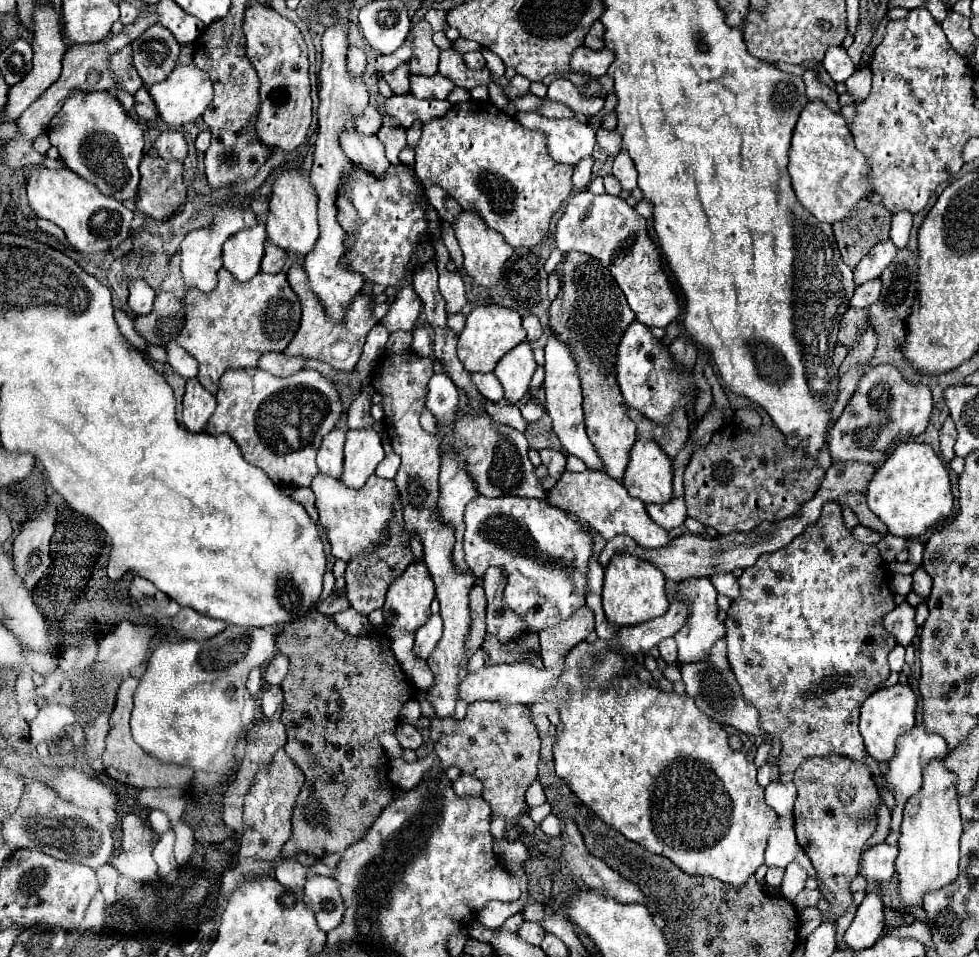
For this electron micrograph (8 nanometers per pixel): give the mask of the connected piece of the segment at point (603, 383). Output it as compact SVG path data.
M570 251L564 255L560 271L562 287L550 305L550 331L558 335L560 343L570 347L578 365L588 437L604 461L606 473L612 479L622 481L628 451L636 441L636 425L626 411L622 393L618 391L618 381L614 379L614 359L618 357L618 339L622 339L622 331L626 331L636 317L628 307L622 289L610 271L600 265L600 261L578 251Z

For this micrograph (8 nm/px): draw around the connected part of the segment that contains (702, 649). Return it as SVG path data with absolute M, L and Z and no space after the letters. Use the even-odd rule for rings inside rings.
M700 577L700 579L688 579L680 585L680 599L690 603L690 617L686 621L686 625L674 635L676 643L678 643L678 665L686 665L686 663L698 663L698 661L706 661L710 657L712 647L726 637L726 627L722 621L718 621L718 605L716 605L716 589L710 585L708 577Z

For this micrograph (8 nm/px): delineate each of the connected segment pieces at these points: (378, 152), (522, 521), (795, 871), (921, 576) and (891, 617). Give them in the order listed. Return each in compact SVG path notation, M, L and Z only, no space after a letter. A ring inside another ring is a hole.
M344 131L340 143L344 153L356 167L370 175L376 175L376 179L382 179L382 175L386 175L390 163L384 155L384 145L378 137L366 137L358 131Z
M478 497L466 505L464 523L464 553L470 571L476 577L482 577L492 565L498 565L506 571L508 585L504 589L504 601L514 613L524 619L526 631L542 631L546 627L552 627L558 621L568 619L576 609L584 605L588 559L592 553L590 527L574 523L556 507L526 497Z
M792 861L788 865L788 877L784 877L784 883L780 887L780 893L784 899L790 899L790 903L794 903L796 895L804 889L804 883L806 883L808 875L806 871L802 869L802 865L798 865L796 861Z
M918 567L918 571L916 571L912 577L914 577L912 591L916 591L916 593L922 595L922 597L928 597L928 595L930 595L930 589L932 589L932 579L930 579L930 575L928 575L922 567Z
M908 603L898 605L894 611L890 611L884 617L884 627L888 633L892 633L896 637L896 641L906 647L912 643L918 627L914 623L914 607L910 607Z

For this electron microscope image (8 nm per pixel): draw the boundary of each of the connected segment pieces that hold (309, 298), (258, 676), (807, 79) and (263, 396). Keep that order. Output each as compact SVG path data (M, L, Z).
M294 263L288 271L288 283L292 287L292 291L296 291L300 305L302 305L302 321L300 321L300 329L294 335L292 343L286 347L286 355L300 355L300 357L308 357L308 359L318 359L324 361L328 365L332 365L338 371L352 371L360 359L362 347L364 347L364 339L368 335L368 331L378 323L376 317L372 315L374 311L374 295L362 293L362 299L354 299L354 303L350 305L350 311L346 313L346 319L342 319L342 323L334 323L330 319L330 315L326 315L326 309L322 307L322 303L318 303L318 297L310 291L308 279L306 279L306 271L300 263Z
M254 667L248 675L248 693L252 695L252 699L256 699L260 695L260 689L262 689L262 669L260 667Z
M812 69L804 71L802 79L804 79L804 83L806 83L806 95L808 95L808 99L822 99L832 111L840 111L836 91L832 91L828 85L824 85L824 83L818 79L818 73L816 73L816 71L812 71Z
M228 369L220 379L220 387L216 393L218 407L212 413L206 433L228 433L242 449L242 455L254 467L260 467L268 473L268 477L276 485L294 485L294 487L310 487L312 477L318 473L316 467L316 451L324 439L324 435L334 429L336 421L342 415L342 405L338 391L332 383L328 383L318 371L302 369L290 377L274 377L262 369Z

